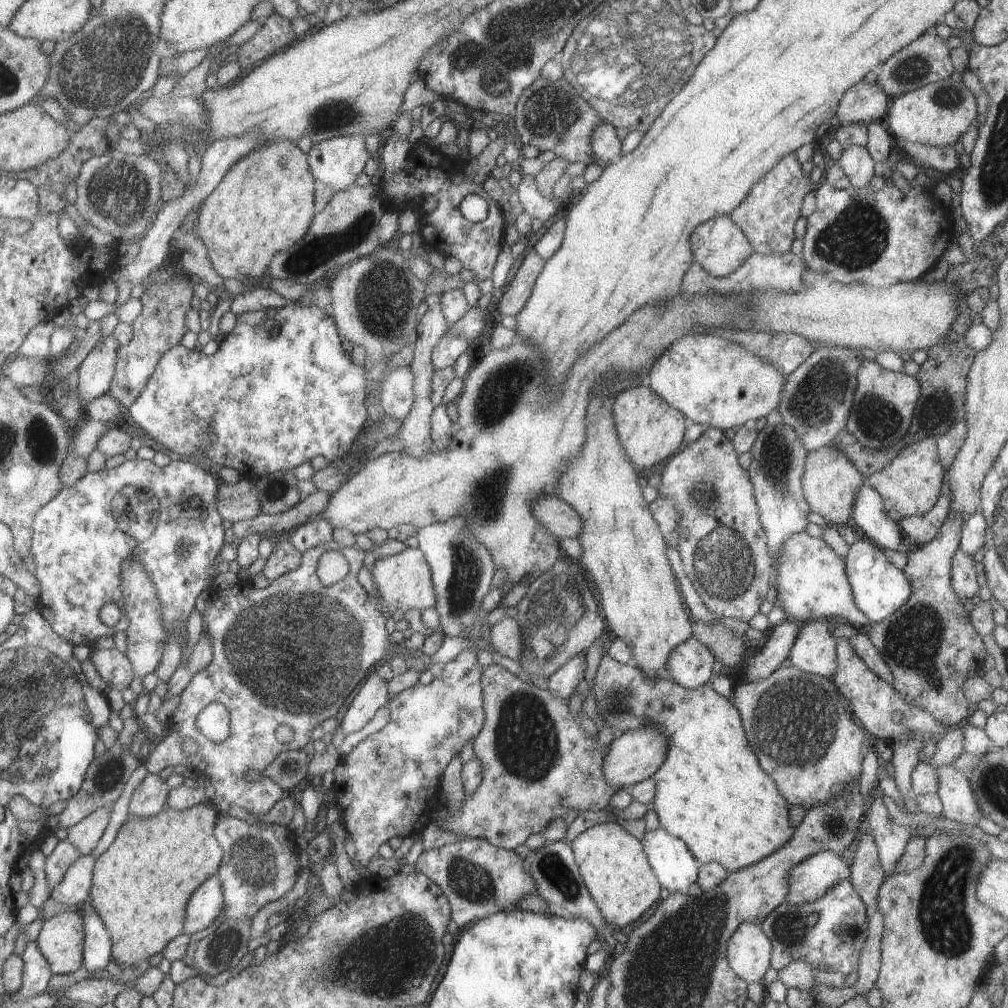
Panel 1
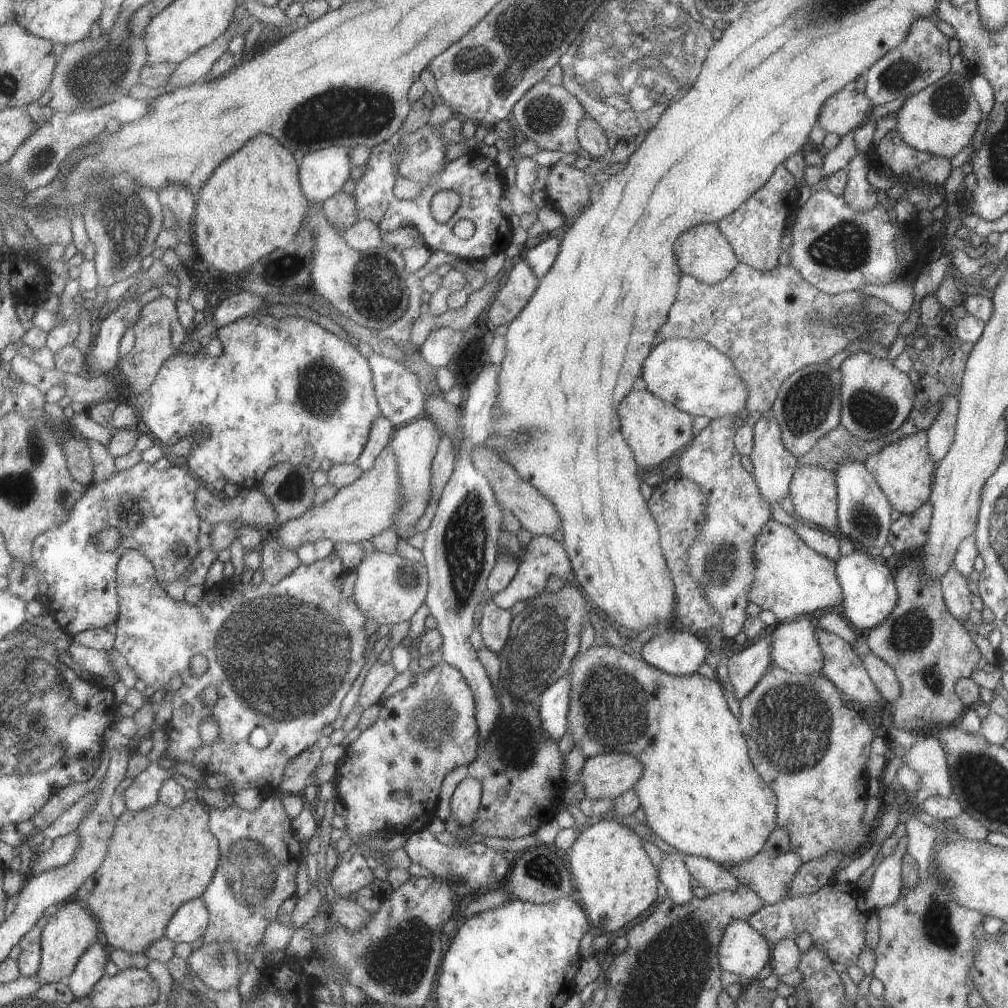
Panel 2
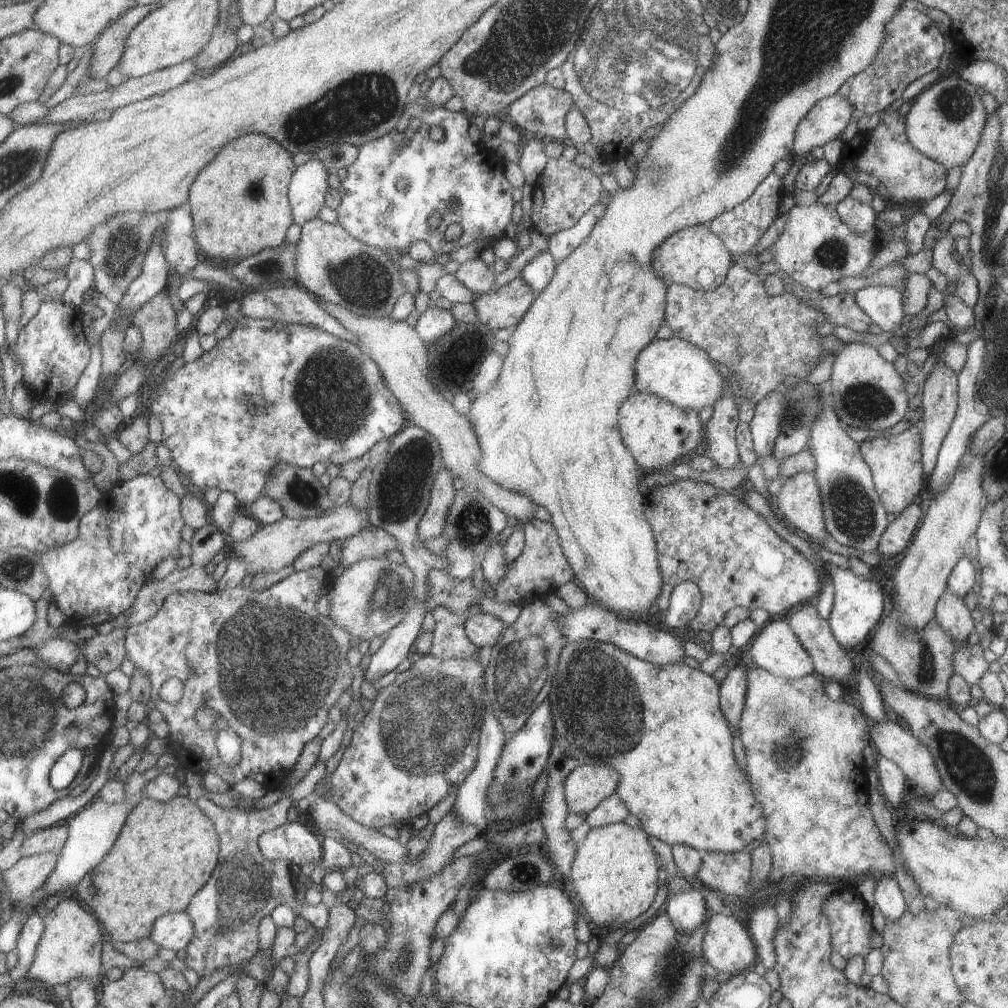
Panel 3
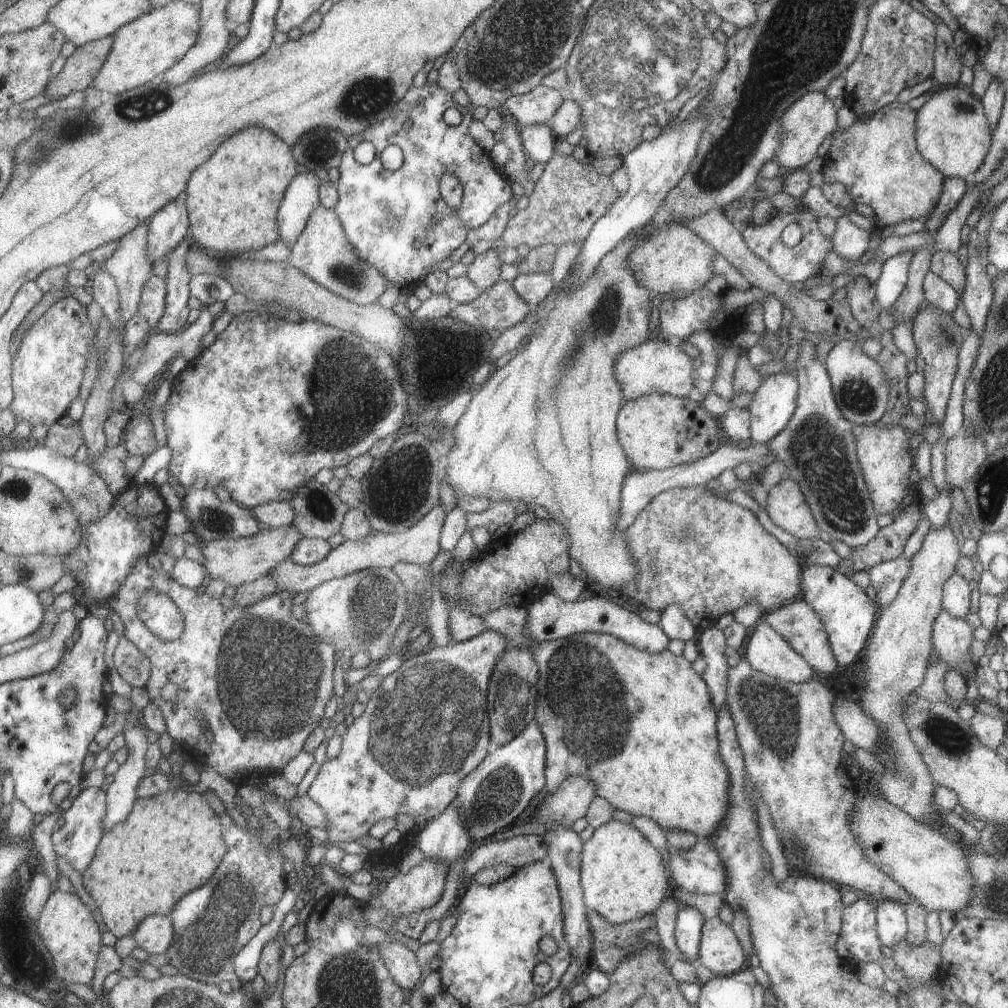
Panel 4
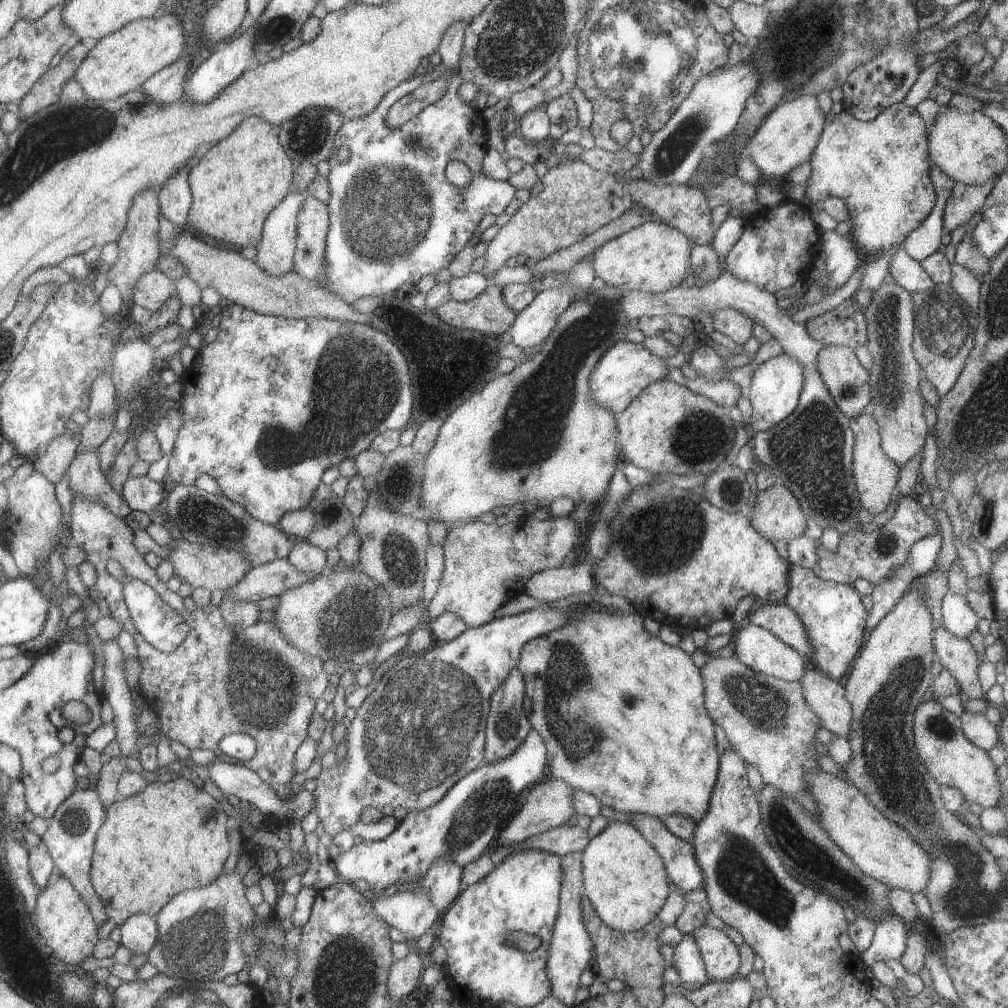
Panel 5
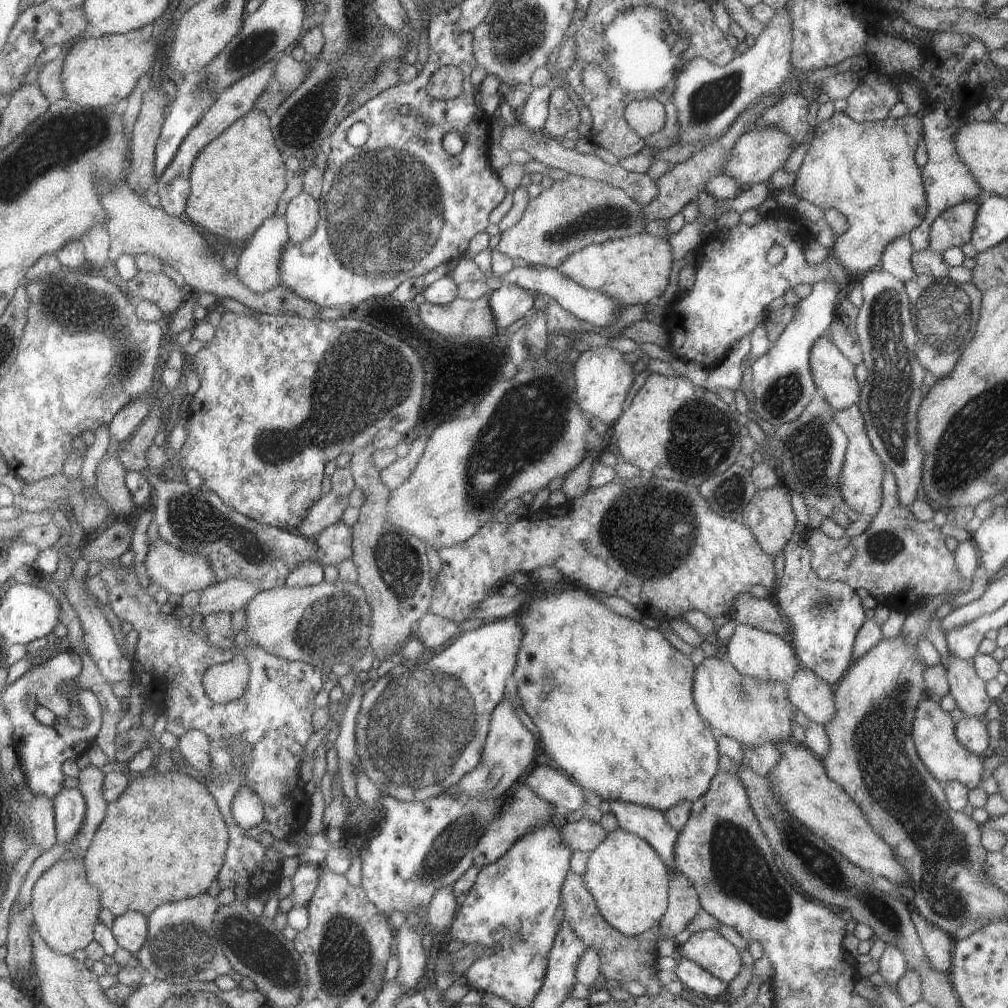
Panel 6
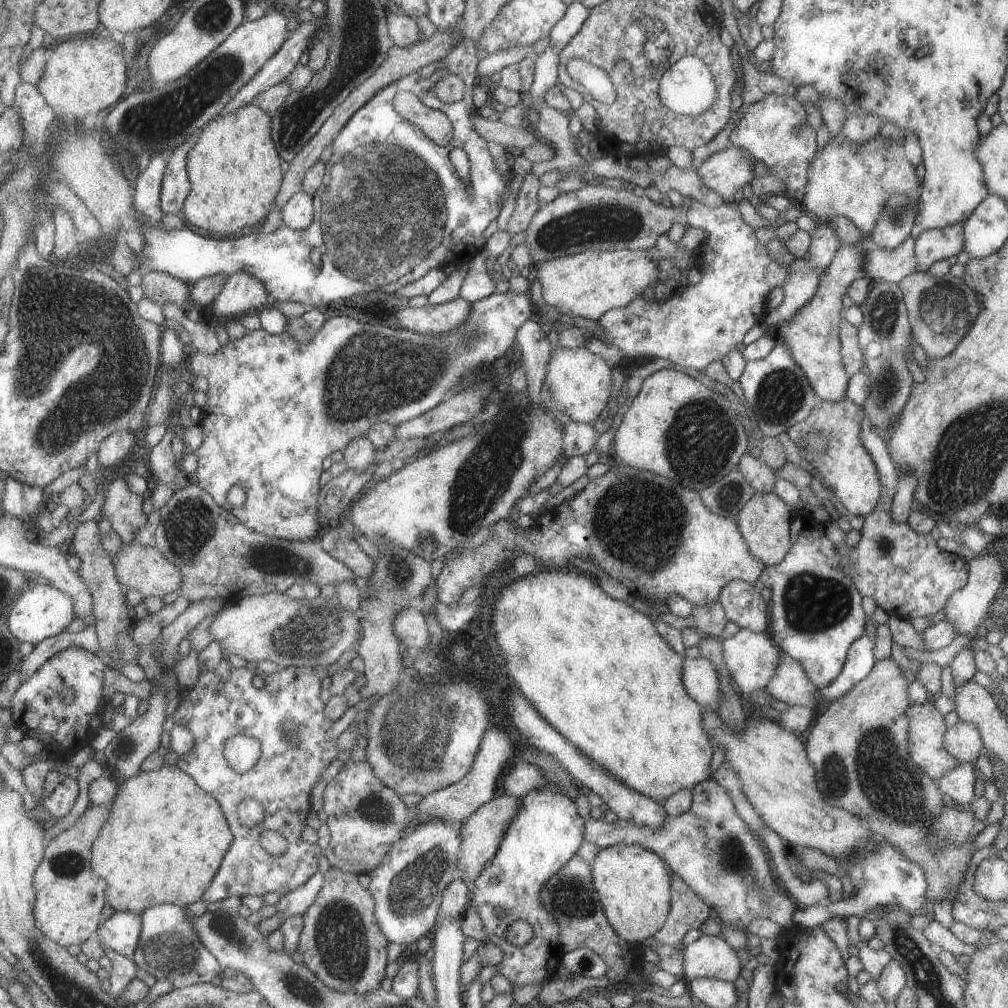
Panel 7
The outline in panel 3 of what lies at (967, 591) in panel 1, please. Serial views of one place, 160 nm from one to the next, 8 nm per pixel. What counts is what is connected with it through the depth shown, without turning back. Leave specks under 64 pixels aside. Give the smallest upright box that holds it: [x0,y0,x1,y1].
[934,588,974,643]

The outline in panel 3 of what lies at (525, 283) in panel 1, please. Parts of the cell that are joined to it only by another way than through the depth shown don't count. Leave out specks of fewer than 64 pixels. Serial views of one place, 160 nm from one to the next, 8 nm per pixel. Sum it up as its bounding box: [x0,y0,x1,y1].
[471,276,534,331]

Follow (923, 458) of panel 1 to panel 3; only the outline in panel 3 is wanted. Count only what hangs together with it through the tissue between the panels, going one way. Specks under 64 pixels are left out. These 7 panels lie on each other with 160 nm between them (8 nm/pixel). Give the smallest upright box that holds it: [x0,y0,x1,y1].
[859,425,927,515]

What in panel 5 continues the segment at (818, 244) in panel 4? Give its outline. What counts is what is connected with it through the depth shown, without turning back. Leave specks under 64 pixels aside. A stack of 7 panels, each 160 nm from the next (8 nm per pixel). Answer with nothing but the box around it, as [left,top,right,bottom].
[720,199,819,294]

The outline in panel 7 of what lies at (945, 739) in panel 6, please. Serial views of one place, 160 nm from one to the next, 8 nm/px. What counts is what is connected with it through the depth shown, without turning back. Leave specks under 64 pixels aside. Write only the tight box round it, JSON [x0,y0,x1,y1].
[905,699,959,779]

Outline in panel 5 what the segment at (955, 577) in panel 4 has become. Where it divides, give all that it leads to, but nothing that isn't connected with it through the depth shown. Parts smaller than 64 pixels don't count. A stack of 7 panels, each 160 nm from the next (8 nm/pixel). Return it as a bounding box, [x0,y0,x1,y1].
[940,590,980,638]

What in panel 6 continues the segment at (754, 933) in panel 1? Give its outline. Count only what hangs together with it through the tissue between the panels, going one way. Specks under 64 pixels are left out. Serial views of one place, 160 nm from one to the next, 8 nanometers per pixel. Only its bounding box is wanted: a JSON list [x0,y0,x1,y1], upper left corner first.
[678,929,743,983]

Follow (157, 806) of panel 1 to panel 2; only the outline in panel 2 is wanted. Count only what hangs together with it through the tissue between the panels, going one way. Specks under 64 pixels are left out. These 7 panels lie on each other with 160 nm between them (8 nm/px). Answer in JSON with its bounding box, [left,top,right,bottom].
[123,761,173,811]

